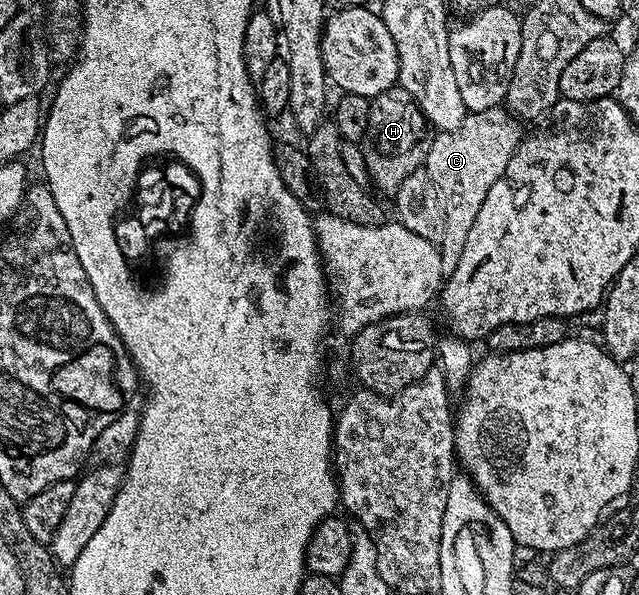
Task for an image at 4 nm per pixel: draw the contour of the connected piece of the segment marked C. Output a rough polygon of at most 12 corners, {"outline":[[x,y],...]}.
{"outline":[[502,106],[428,142],[445,201],[448,260],[465,249],[485,193],[519,147]]}

